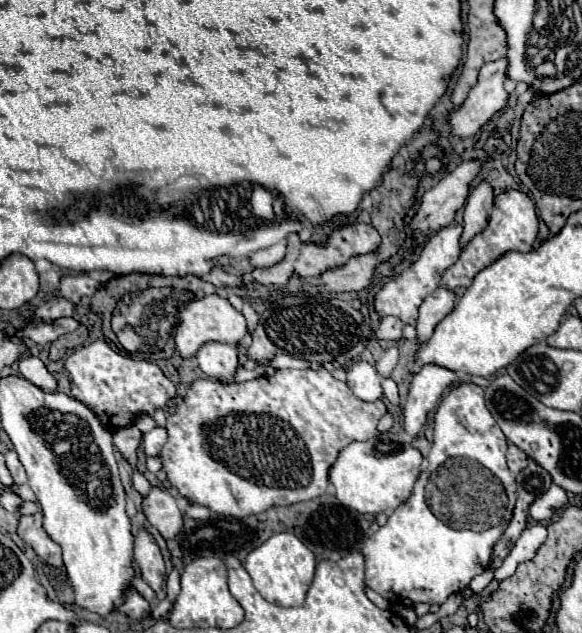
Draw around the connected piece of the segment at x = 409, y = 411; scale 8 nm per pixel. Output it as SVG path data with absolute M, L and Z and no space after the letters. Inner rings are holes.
M425 365L425 369L421 369L421 373L413 375L413 381L409 387L409 397L403 407L403 429L401 431L407 433L409 437L417 437L427 421L427 415L437 409L437 403L441 401L443 391L455 379L457 379L457 373L449 373L449 369L437 369L437 365Z

